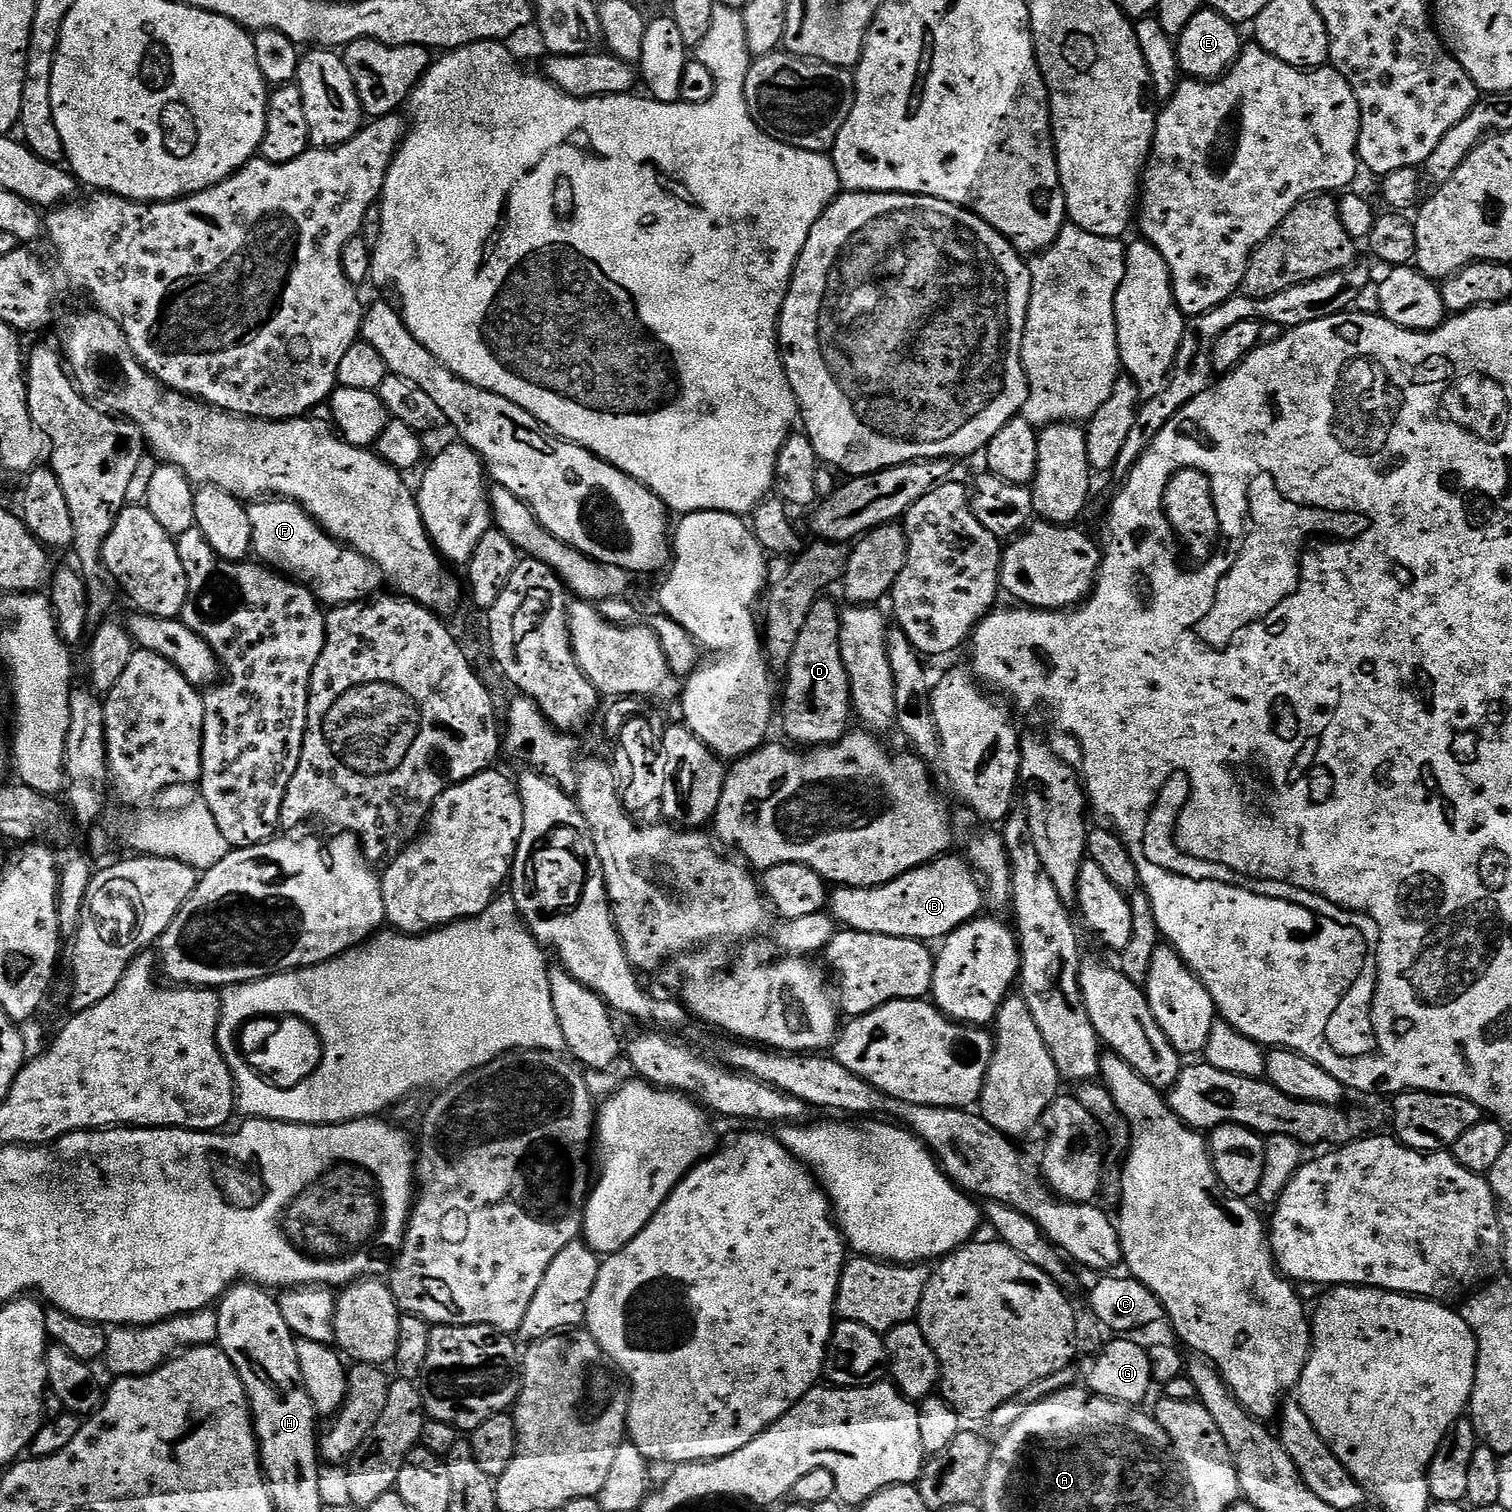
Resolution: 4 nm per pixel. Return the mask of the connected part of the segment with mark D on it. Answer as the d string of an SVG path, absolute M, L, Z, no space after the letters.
M829 598L814 602L806 623L794 642L794 654L786 665L788 677L782 680L782 712L784 732L793 745L811 750L826 744L836 744L849 731L848 719L853 719L852 691L842 662L840 649L841 609Z

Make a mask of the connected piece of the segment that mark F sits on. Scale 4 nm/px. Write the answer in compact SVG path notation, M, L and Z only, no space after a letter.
M283 498L262 500L247 509L255 557L267 567L310 589L323 605L333 608L355 603L374 590L376 570L372 562L355 548L330 536L297 501Z

